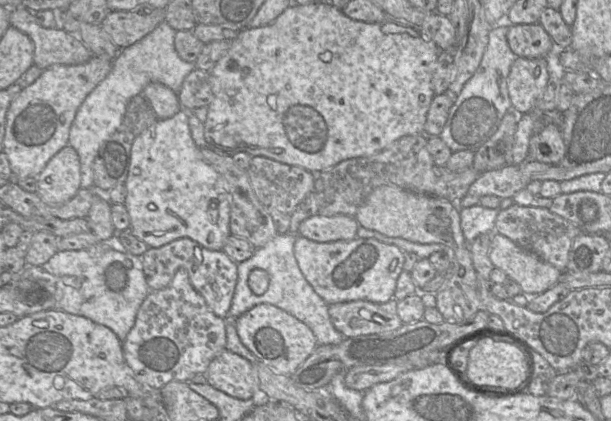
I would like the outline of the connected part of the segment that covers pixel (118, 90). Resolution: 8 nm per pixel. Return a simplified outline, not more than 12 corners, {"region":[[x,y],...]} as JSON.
{"region":[[165,21],[119,51],[78,108],[68,145],[81,188],[129,100],[152,82],[175,93],[196,69]]}

